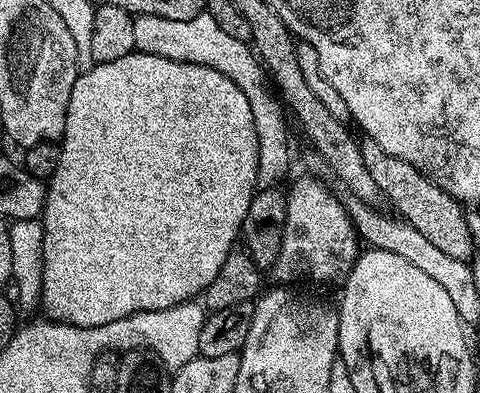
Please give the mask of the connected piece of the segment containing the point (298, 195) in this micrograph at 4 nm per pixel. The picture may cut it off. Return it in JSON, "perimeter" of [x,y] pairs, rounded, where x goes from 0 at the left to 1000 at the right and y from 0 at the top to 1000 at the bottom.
{"perimeter":[[[633,445],[608,478],[598,478],[600,529],[596,573],[588,593],[588,634],[563,684],[563,700],[583,725],[617,725],[625,700],[650,720],[715,723],[742,651],[754,636],[742,575],[725,547],[725,529],[692,486],[646,448]]]}

